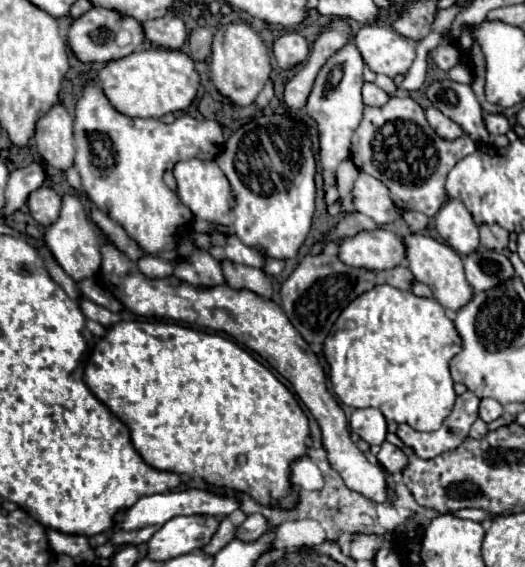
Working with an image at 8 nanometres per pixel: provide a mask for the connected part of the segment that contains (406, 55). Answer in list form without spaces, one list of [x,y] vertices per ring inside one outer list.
[[[362,25],[354,43],[364,63],[374,71],[388,77],[408,73],[414,57],[414,43],[396,31],[382,25]]]

